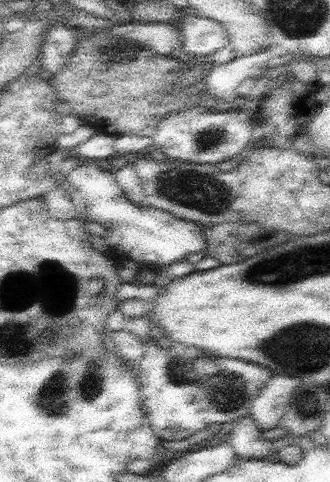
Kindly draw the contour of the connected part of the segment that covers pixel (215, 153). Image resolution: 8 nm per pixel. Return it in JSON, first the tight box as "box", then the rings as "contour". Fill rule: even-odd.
{"box":[153,106,255,165],"contour":[[[191,106],[184,110],[169,112],[157,126],[153,134],[153,144],[166,154],[168,160],[186,160],[196,165],[220,164],[224,160],[237,157],[252,139],[255,118],[251,118],[238,108],[227,112],[213,108]]]}

